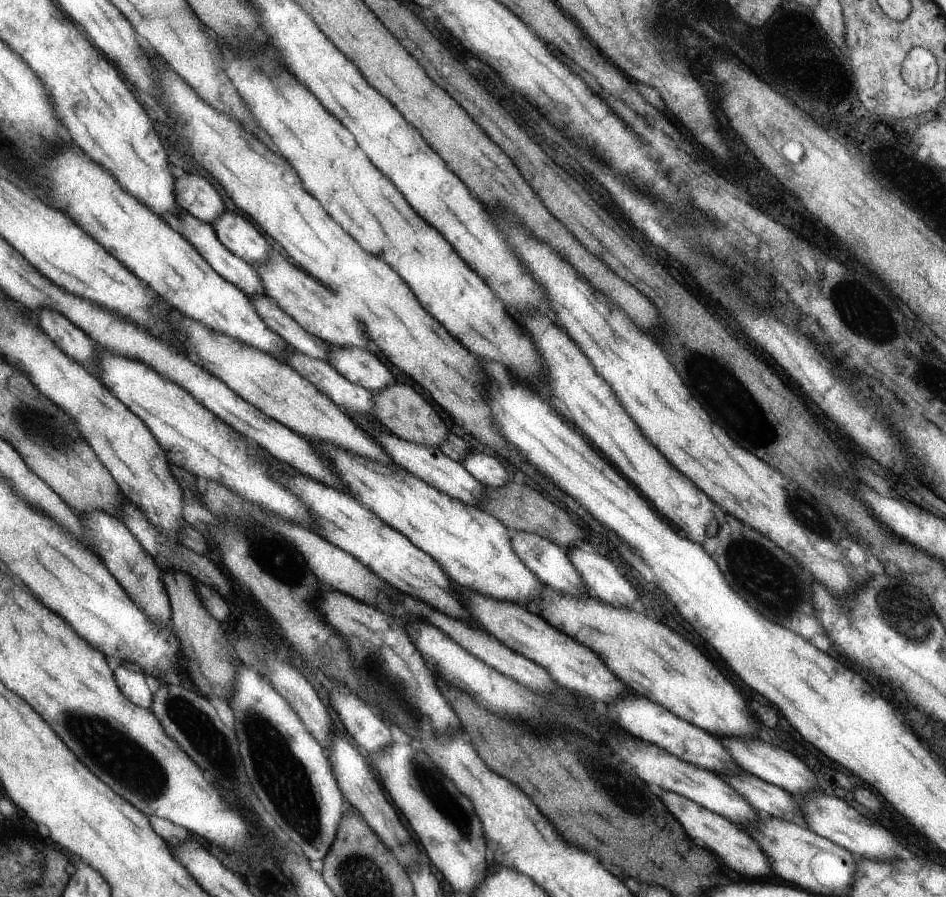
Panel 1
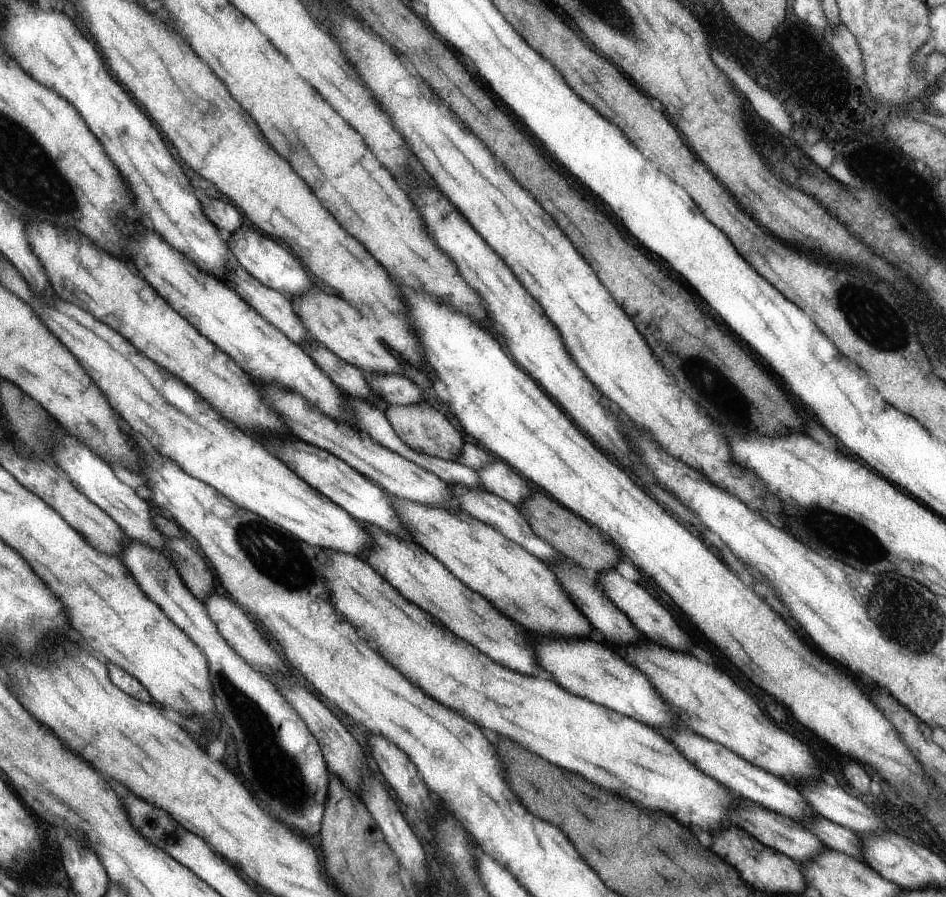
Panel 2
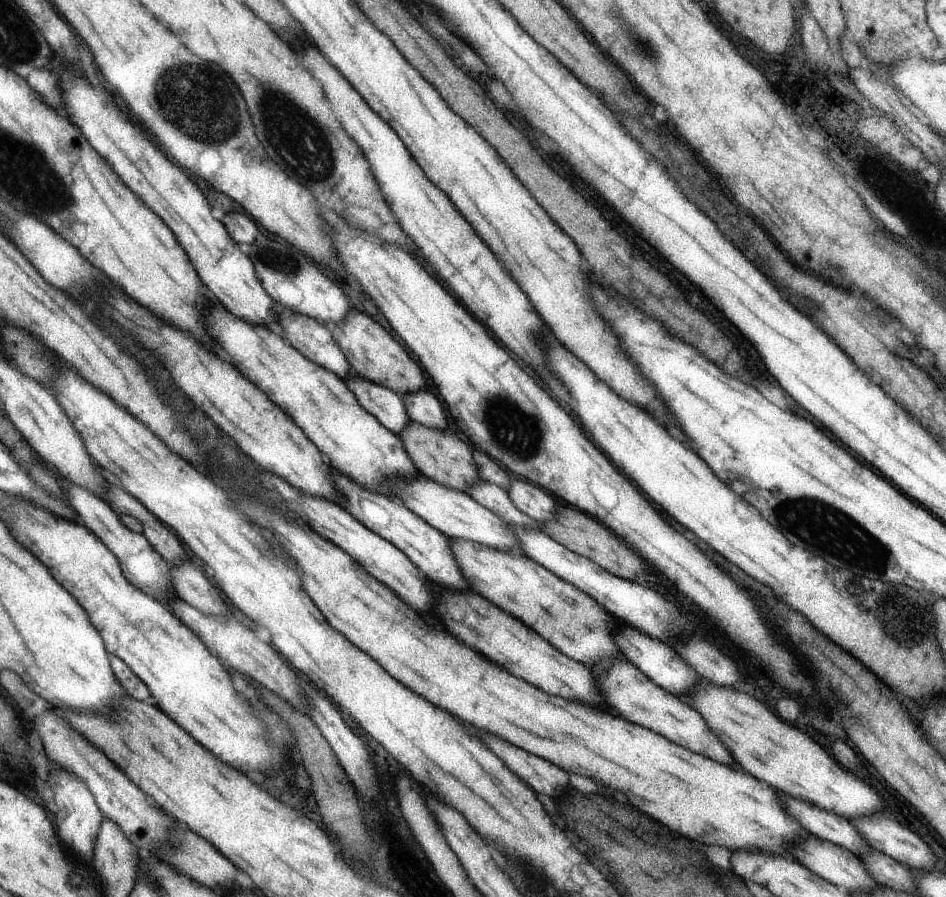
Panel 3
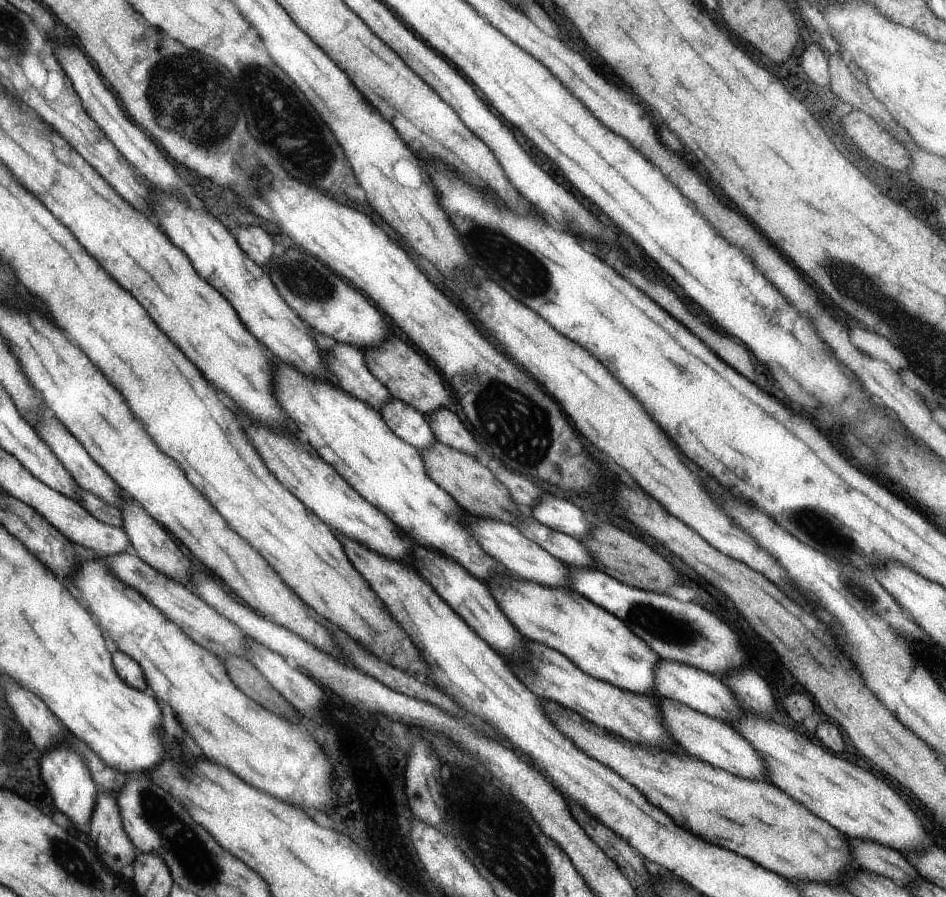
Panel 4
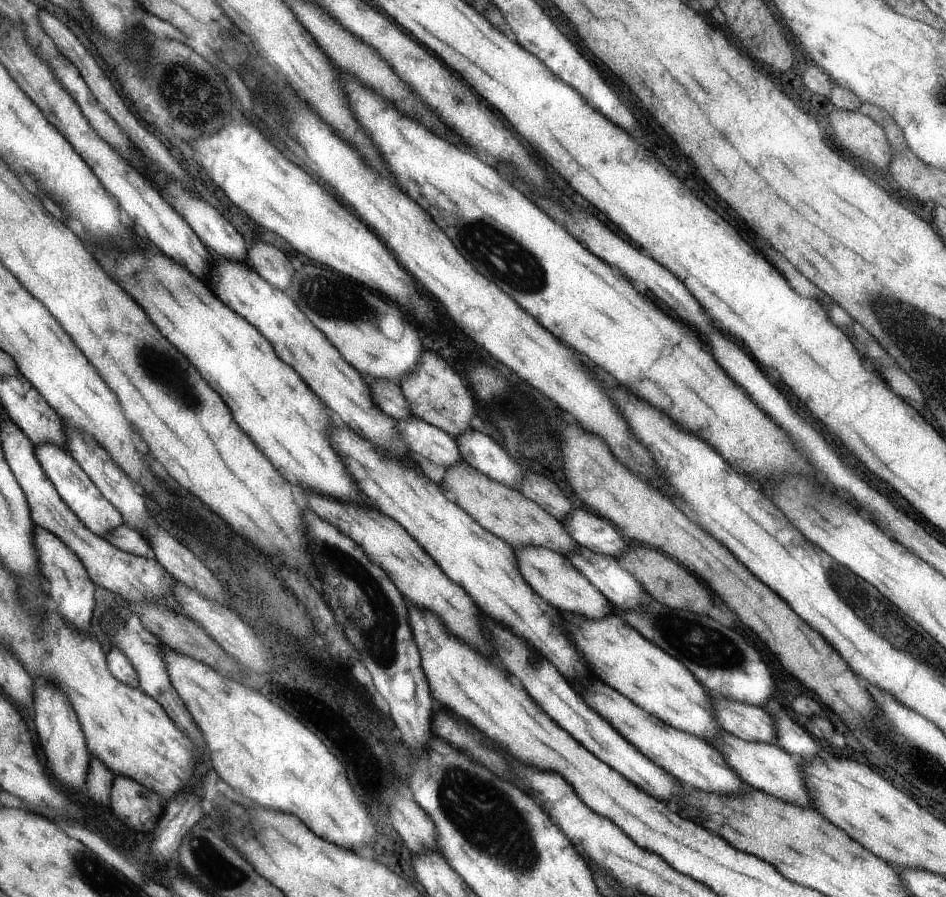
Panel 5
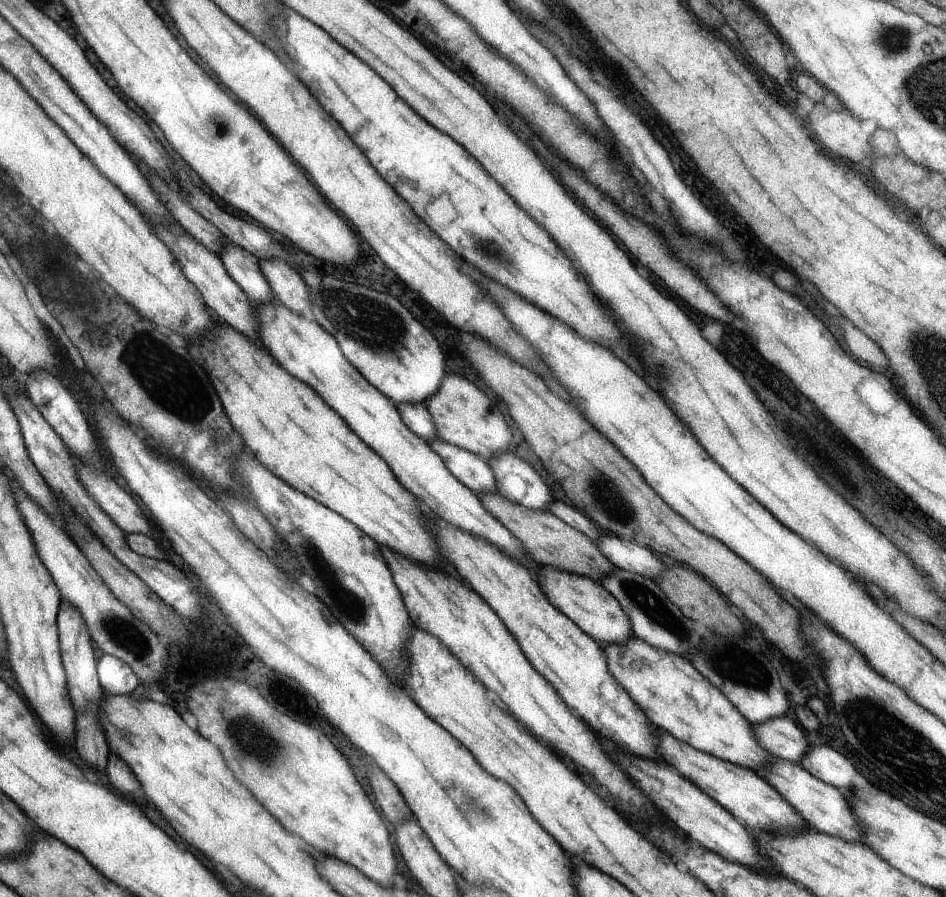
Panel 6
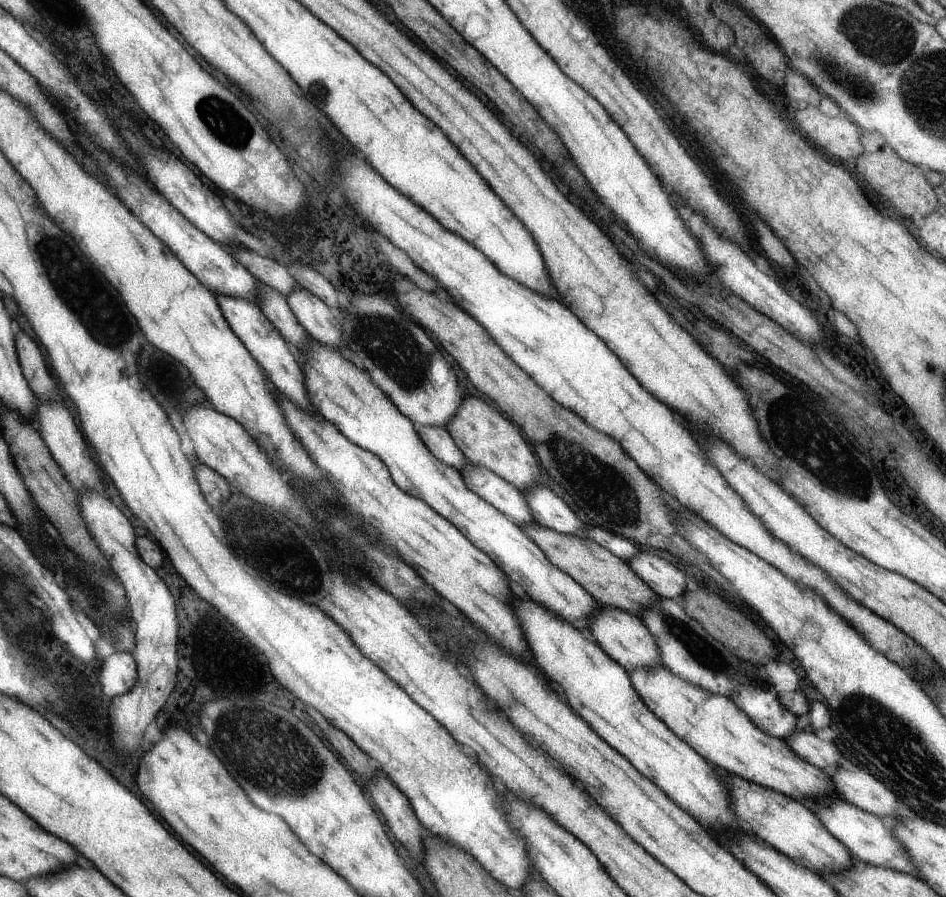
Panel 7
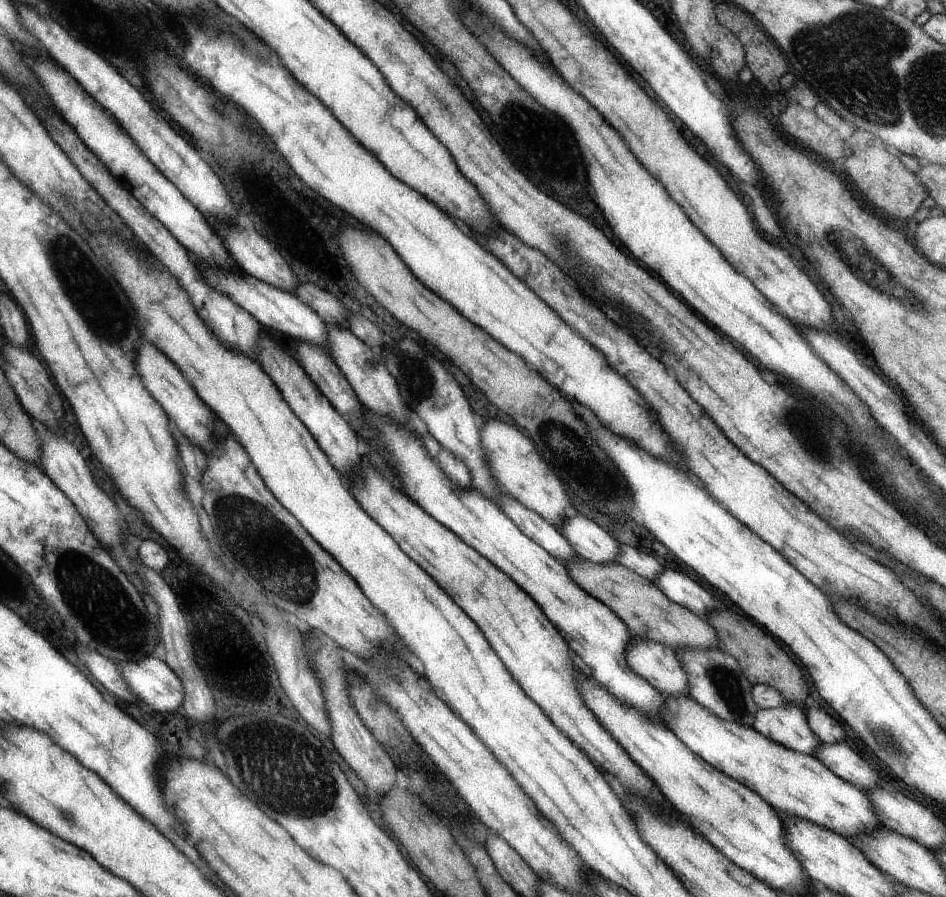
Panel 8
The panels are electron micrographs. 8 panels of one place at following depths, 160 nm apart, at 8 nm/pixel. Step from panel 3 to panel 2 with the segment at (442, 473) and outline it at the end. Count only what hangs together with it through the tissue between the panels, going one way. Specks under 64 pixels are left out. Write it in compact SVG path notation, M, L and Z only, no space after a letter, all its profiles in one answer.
M426 400L416 404L388 405L385 408L385 415L395 433L404 441L404 444L425 455L455 461L455 456L464 444L460 432L448 422L444 413L434 410L432 405L426 404Z

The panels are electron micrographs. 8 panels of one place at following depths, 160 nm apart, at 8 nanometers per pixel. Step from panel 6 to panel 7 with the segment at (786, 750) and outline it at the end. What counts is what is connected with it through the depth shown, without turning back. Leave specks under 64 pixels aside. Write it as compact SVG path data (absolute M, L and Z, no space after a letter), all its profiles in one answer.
M814 730L802 732L792 731L784 740L791 752L812 766L828 770L840 765L840 752L834 748L834 743L826 743L818 738Z

